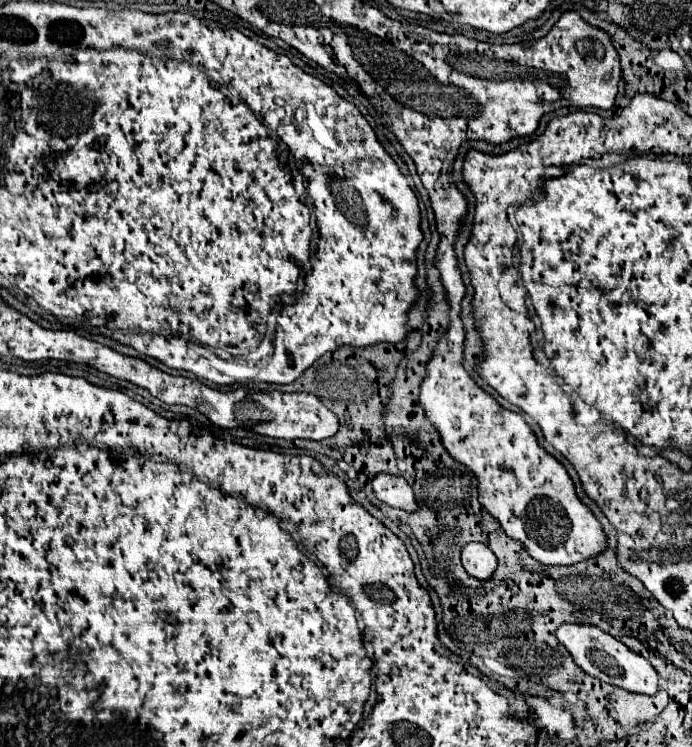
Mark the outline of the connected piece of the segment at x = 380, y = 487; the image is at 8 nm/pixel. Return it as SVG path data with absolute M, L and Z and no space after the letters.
M376 475L372 479L372 489L376 497L396 509L404 511L414 511L416 509L416 499L412 493L412 487L406 483L406 479L396 477L396 475Z

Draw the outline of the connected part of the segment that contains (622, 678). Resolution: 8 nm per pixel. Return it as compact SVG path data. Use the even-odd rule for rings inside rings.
M562 623L556 631L556 639L568 649L568 653L572 655L574 663L586 671L588 675L616 685L620 689L626 691L634 691L634 693L646 693L646 695L654 695L658 691L658 673L656 669L640 655L632 653L624 643L620 643L618 639L614 639L612 635L604 633L602 629L594 627L594 625L576 625L576 623Z

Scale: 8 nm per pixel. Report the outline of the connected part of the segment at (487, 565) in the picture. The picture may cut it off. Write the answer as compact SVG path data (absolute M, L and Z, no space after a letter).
M468 543L462 547L462 565L468 571L468 575L488 579L496 569L496 557L486 545Z

